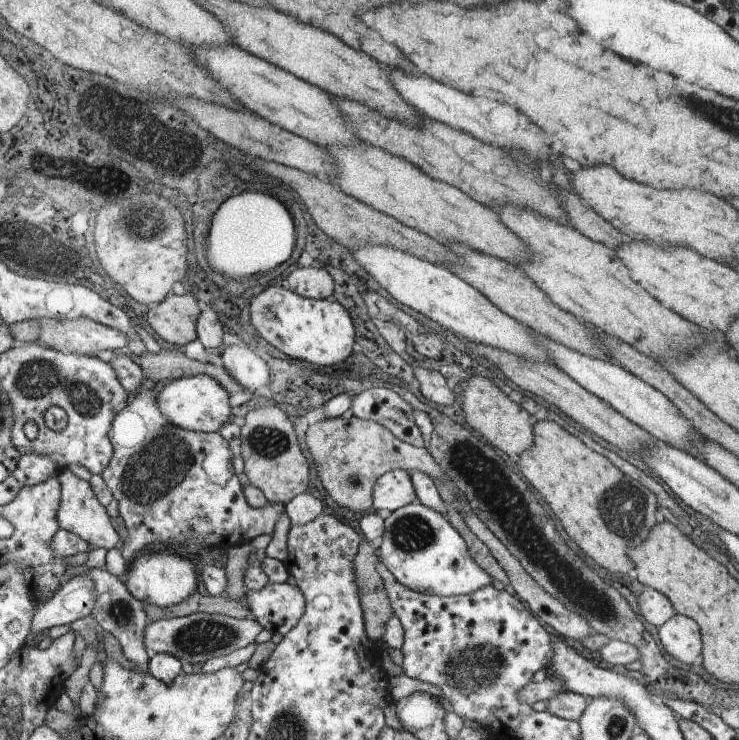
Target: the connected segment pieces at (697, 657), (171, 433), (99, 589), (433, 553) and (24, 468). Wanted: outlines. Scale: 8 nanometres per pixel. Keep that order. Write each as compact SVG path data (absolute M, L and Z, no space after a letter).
M675 614L657 628L660 642L670 656L684 664L702 664L703 635L699 623L681 614Z
M150 381L144 382L131 396L131 403L127 404L126 410L120 411L111 424L110 438L114 445L114 456L101 476L113 499L118 502L119 520L128 530L128 542L123 540L119 546L125 562L138 559L144 552L157 552L157 547L166 550L182 546L196 556L196 550L200 546L229 549L248 543L261 534L273 534L280 514L286 511L286 505L267 502L264 508L248 506L238 476L232 470L229 442L226 442L218 431L189 431L172 424L159 407L160 387L161 385Z
M105 568L88 569L90 578L94 578L97 601L95 602L94 612L91 616L96 620L97 625L104 631L110 632L112 636L118 639L122 646L124 656L131 662L134 662L141 673L149 673L148 669L148 652L144 636L146 636L146 614L142 608L142 601L136 600L131 592L128 592L127 585L122 582L122 577L112 575Z
M417 498L385 519L380 561L400 584L414 592L432 593L439 597L468 595L493 584L474 558L468 554L464 538L436 509L426 508Z
M39 454L22 455L14 472L16 480L24 487L35 487L52 476L59 476L62 469L48 456Z

